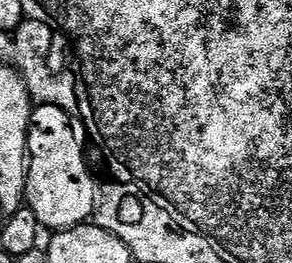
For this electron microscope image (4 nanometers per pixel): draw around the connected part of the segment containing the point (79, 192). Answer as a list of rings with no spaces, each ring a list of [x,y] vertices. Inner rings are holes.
[[[38,105],[29,115],[28,140],[26,142],[25,204],[35,212],[40,227],[47,227],[51,232],[69,230],[71,227],[84,225],[92,218],[97,206],[97,186],[85,162],[85,146],[76,136],[78,127],[72,115],[55,105]]]

